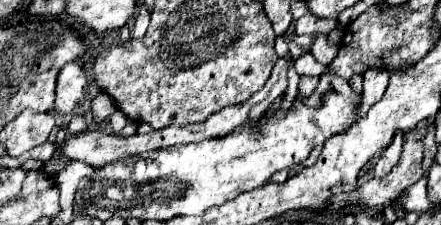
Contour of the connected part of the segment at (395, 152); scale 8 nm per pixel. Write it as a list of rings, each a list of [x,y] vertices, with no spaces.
[[[398,130],[396,136],[394,136],[394,140],[392,140],[392,144],[382,152],[382,156],[380,156],[380,160],[378,160],[376,168],[374,168],[374,176],[376,178],[386,176],[398,164],[400,154],[402,154],[402,142],[404,142],[404,132]]]

